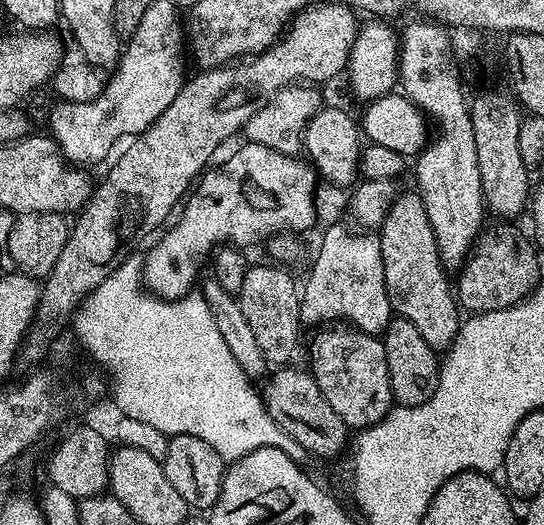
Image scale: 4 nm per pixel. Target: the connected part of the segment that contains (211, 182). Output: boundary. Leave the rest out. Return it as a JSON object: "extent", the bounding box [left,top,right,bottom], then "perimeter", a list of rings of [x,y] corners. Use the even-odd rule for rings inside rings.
{"extent":[143,142,318,300],"perimeter":[[[246,142],[218,169],[207,169],[199,177],[195,188],[185,201],[180,220],[143,259],[143,285],[146,290],[162,300],[178,300],[193,291],[198,276],[198,264],[224,245],[249,248],[258,242],[265,243],[273,235],[308,229],[315,225],[318,196],[318,174],[300,158],[280,154],[259,143]]]}

